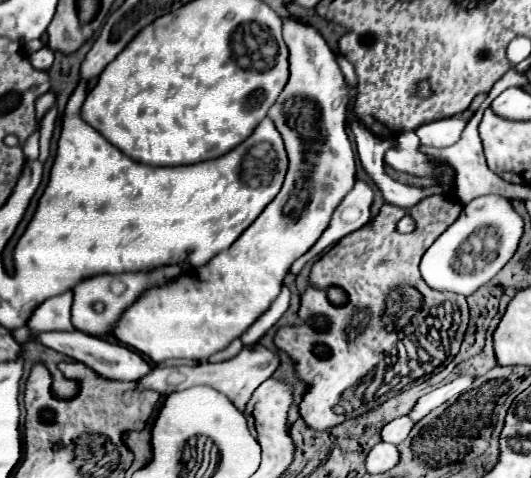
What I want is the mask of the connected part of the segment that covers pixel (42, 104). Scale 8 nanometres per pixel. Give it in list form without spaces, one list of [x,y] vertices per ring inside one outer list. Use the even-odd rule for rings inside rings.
[[[48,93],[40,95],[40,97],[36,99],[36,113],[38,113],[38,117],[42,117],[42,115],[46,113],[46,109],[48,109],[48,107],[52,107],[54,103],[56,103],[54,95],[48,95]]]

